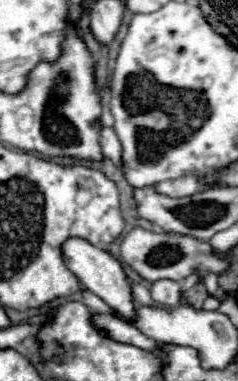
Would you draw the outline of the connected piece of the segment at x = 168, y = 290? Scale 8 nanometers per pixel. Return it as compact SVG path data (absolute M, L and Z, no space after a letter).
M158 280L158 282L152 284L150 294L152 294L156 304L174 306L174 304L180 304L182 290L180 290L180 284L174 282L174 280Z

